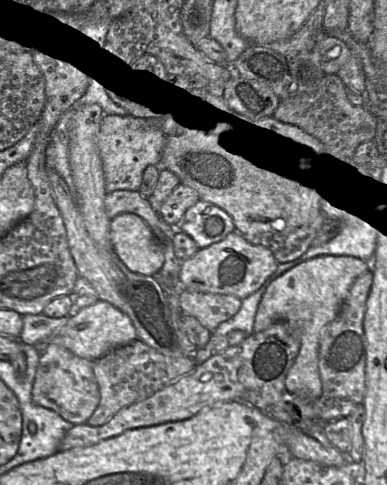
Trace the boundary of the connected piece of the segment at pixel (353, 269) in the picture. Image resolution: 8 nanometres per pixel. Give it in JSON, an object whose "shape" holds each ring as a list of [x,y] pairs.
{"shape":[[[322,255],[306,260],[274,279],[264,292],[254,319],[254,332],[278,321],[286,322],[300,339],[300,349],[285,378],[289,393],[317,399],[322,393],[318,371],[319,337],[325,325],[339,313],[354,281],[371,269],[371,262],[352,256]]]}

